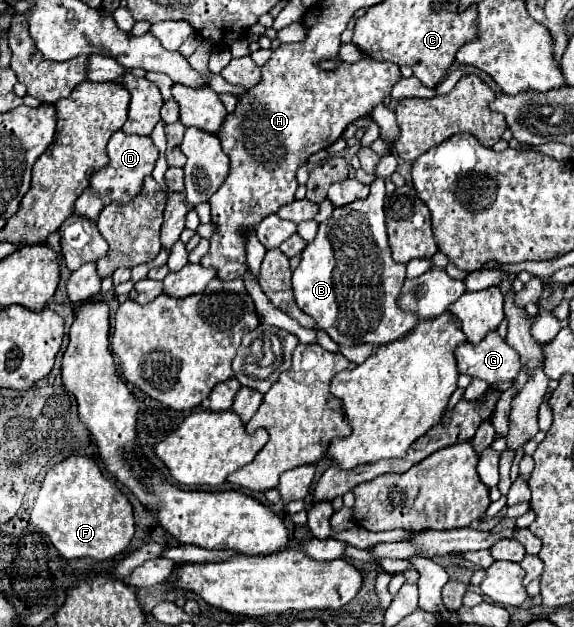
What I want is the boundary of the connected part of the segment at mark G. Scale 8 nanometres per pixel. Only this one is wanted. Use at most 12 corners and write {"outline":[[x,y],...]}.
{"outline":[[488,333],[460,343],[458,371],[490,387],[512,383],[520,355]]}

